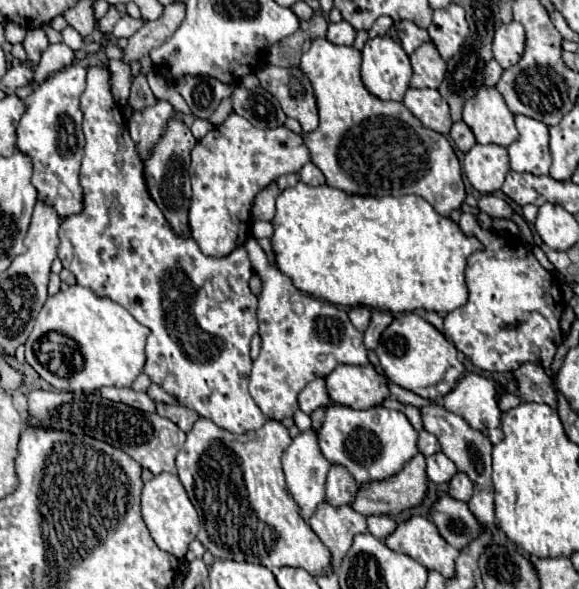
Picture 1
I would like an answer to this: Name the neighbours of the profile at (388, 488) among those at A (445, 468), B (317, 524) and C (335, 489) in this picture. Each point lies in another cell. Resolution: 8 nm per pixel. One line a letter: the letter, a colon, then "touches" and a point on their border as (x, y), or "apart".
A: touches (425, 468)
B: touches (357, 510)
C: touches (355, 494)

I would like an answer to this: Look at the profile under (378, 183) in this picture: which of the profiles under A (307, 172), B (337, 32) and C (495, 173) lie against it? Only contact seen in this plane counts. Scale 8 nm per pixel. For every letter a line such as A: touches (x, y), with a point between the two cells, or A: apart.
A: touches (319, 170)
B: touches (337, 44)
C: touches (461, 167)

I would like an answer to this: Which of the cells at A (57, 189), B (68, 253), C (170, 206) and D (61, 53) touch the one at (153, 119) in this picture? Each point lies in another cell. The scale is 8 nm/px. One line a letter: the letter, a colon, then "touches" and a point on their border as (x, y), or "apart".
A: apart
B: touches (133, 142)
C: touches (159, 138)
D: apart

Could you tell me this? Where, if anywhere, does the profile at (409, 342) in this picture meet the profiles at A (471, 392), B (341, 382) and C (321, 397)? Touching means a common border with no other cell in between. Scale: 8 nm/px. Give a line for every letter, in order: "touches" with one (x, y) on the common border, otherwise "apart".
A: touches (449, 391)
B: touches (386, 377)
C: apart

